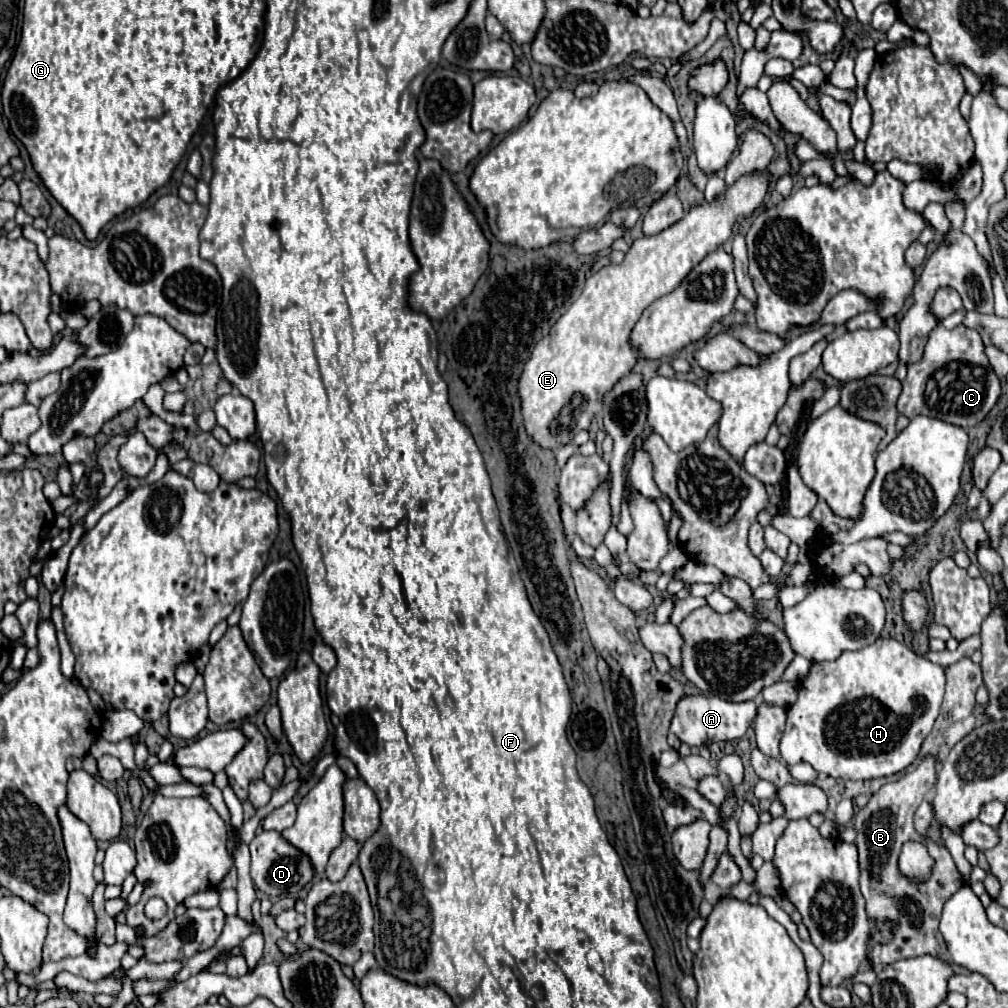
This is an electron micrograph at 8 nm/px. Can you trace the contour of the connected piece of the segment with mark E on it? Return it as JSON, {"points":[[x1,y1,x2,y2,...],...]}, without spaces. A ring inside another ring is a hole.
{"points":[[765,173,741,177,713,203,693,207,669,229,635,241,623,263,607,265,587,279,581,297,535,345,517,381,525,431,539,447,563,447,579,431,589,429,593,417,603,409,603,397,637,361,627,339,643,309,671,293,707,253,731,237,733,221,751,215,763,203,767,183]]}

